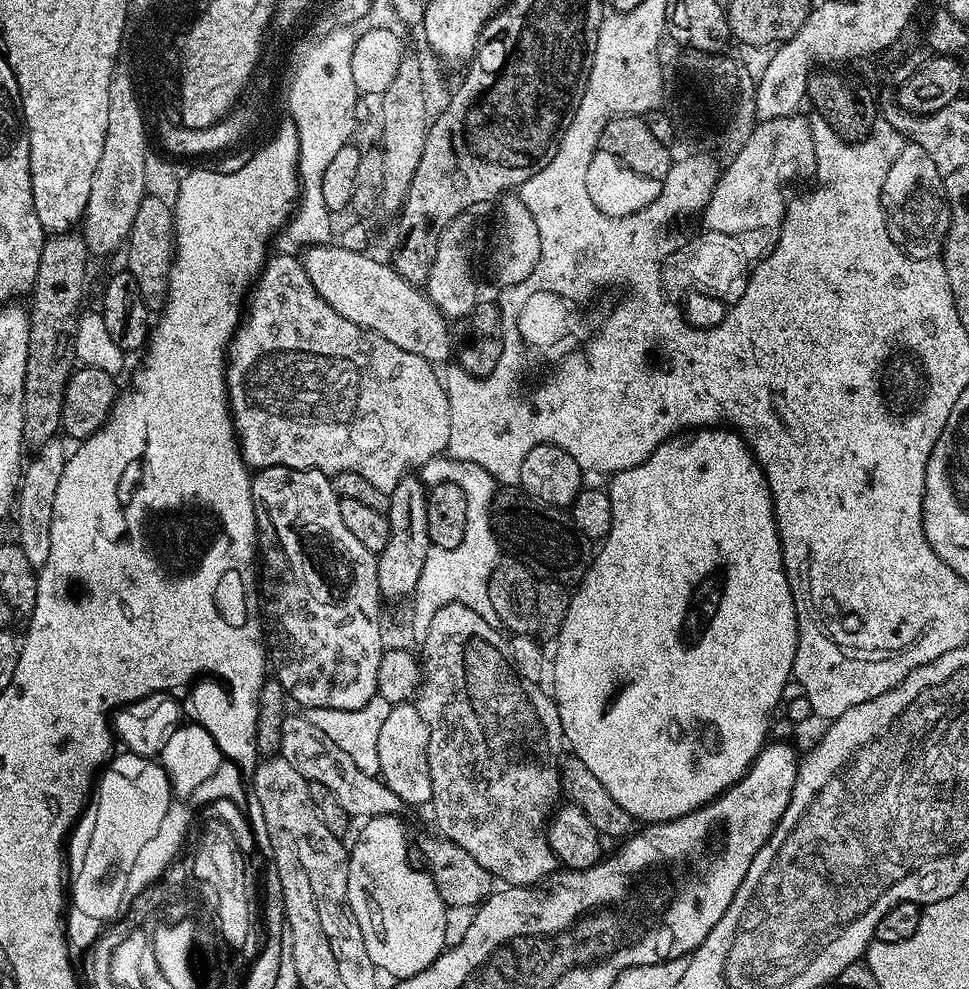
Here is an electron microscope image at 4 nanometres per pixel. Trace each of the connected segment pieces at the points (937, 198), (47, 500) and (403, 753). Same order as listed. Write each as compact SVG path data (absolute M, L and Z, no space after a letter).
M911 142L897 156L891 157L886 170L886 182L882 182L882 210L890 238L906 255L915 260L931 260L941 255L948 238L952 212L944 198L944 183L940 171L934 166L934 158Z
M57 438L46 442L35 451L32 461L23 465L20 477L20 490L14 501L14 517L16 516L16 532L22 554L26 554L26 562L34 569L44 567L46 558L50 558L50 522L54 514L54 494L58 494L58 482L62 482L62 470L66 459L63 439Z
M405 702L387 709L388 713L379 721L382 726L378 734L378 773L381 780L406 806L427 805L432 799L430 786L430 762L428 761L428 724L422 722L415 703Z

